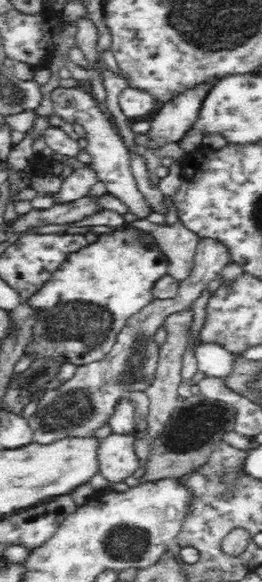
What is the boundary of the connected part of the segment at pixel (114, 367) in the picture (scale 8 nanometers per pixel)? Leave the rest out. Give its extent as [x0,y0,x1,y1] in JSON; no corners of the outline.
[27,239,229,444]

